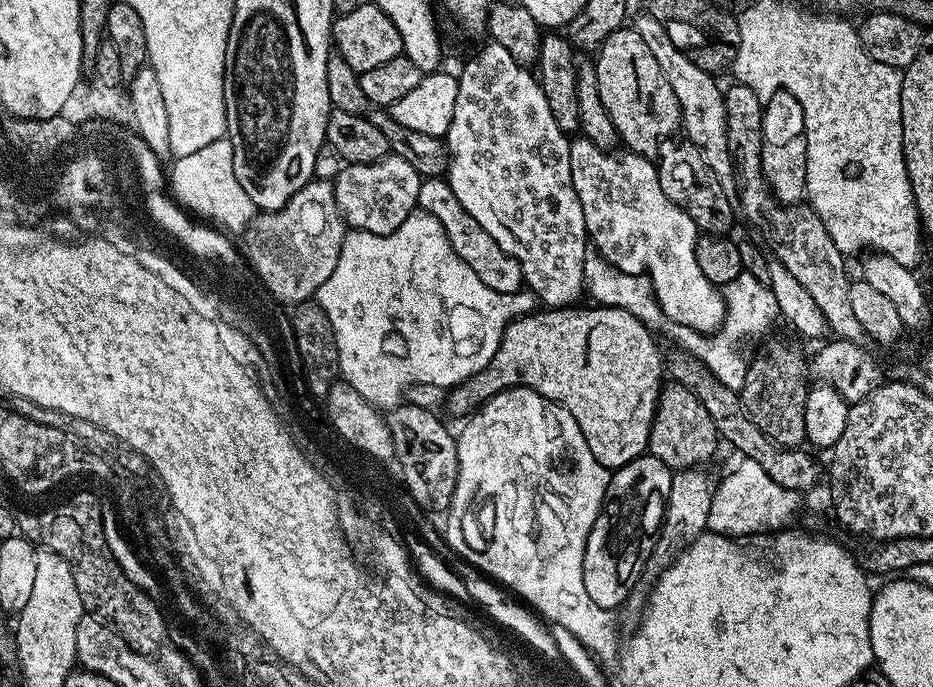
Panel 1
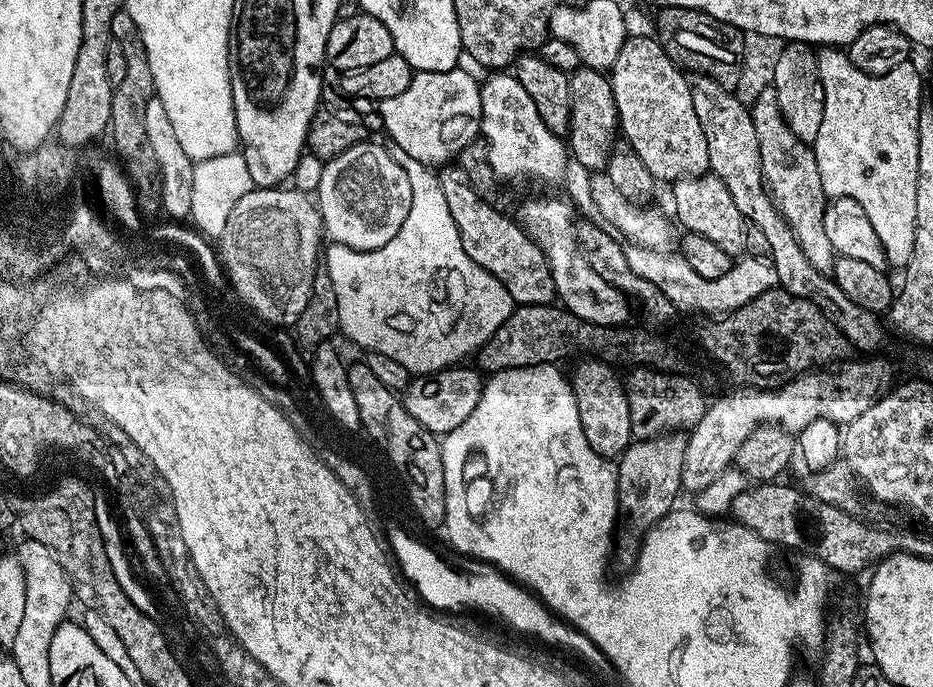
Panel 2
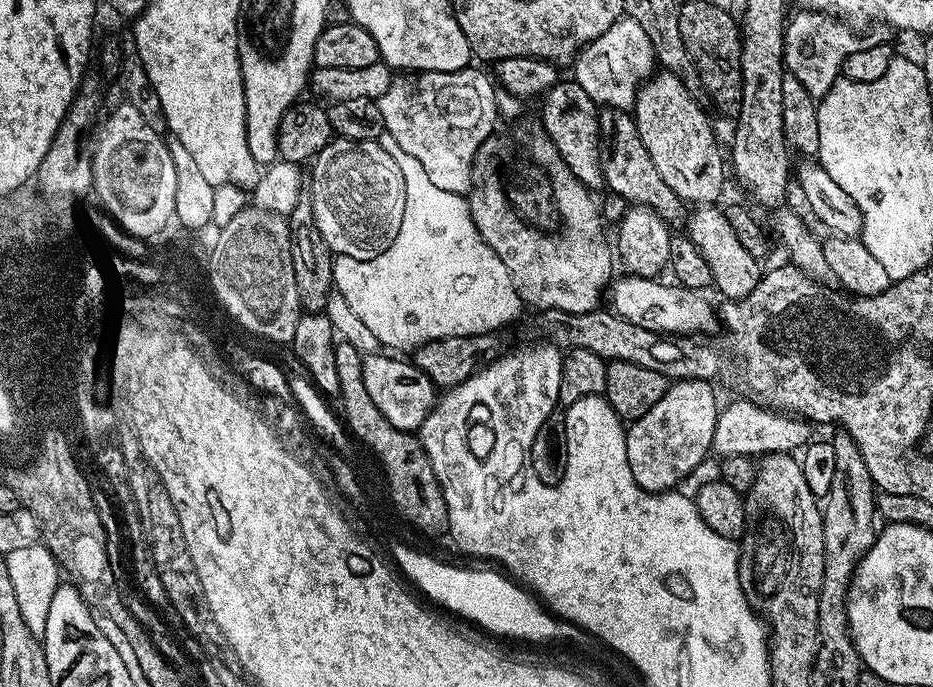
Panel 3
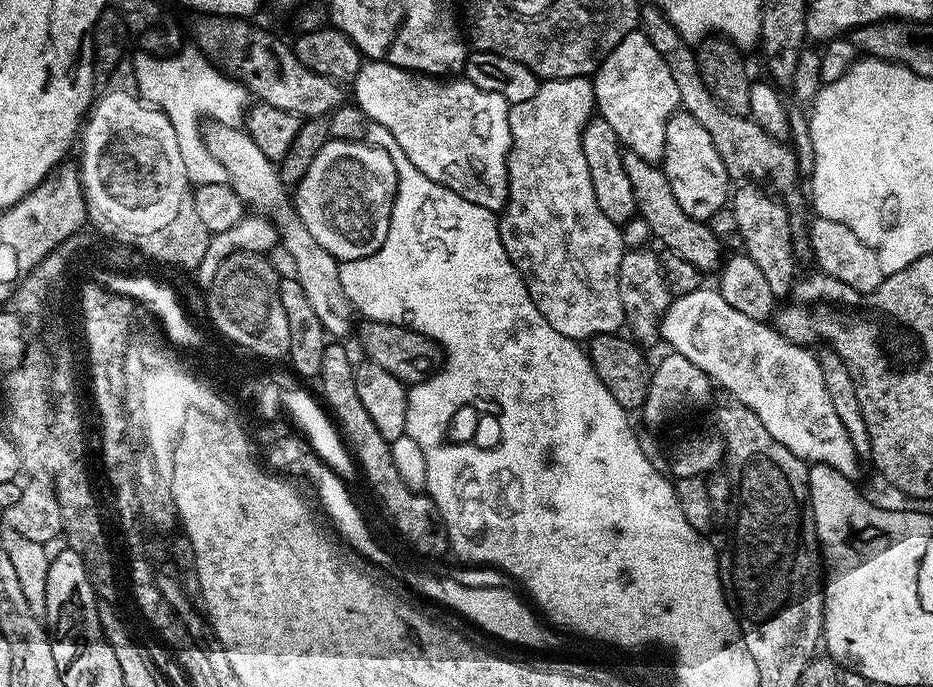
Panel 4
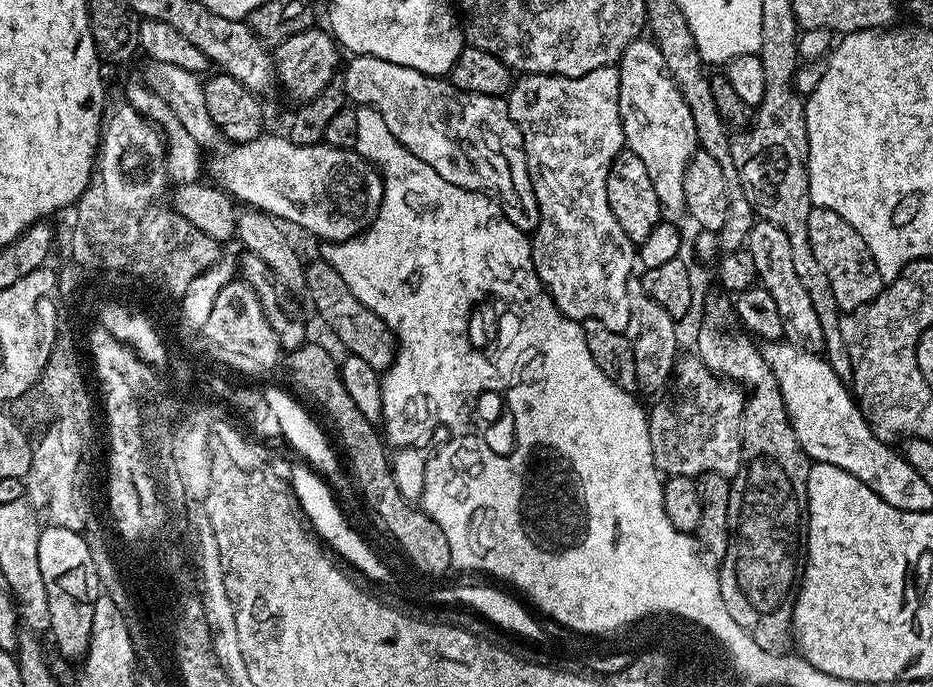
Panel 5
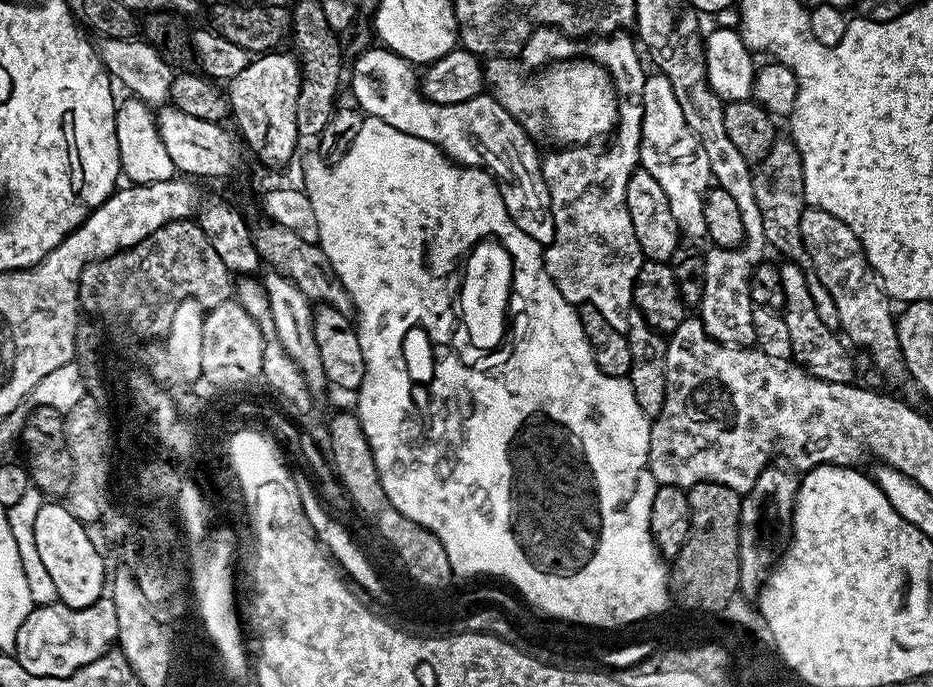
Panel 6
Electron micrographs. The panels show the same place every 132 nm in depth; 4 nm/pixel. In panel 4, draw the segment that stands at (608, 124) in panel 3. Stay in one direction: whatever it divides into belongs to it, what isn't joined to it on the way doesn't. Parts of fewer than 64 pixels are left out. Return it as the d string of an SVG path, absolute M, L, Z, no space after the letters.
M629 150L624 152L624 165L626 178L630 178L630 186L634 186L634 202L639 219L644 219L645 226L665 244L663 247L667 251L678 254L678 258L686 258L686 262L692 263L702 274L715 273L722 263L721 242L711 233L705 221L690 218L686 210L678 206L678 198L674 198L670 190L663 167Z

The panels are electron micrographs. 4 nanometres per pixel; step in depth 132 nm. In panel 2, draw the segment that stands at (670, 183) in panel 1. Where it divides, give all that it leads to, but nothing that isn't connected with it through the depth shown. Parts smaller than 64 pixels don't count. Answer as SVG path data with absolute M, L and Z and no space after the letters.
M711 174L691 176L675 181L671 188L672 204L676 207L675 219L678 224L680 219L681 229L703 234L705 238L710 238L710 242L715 242L721 250L726 250L726 254L734 258L745 251L746 221L738 206L734 206L734 198L730 198L730 190L726 190L726 182L722 182L722 178Z

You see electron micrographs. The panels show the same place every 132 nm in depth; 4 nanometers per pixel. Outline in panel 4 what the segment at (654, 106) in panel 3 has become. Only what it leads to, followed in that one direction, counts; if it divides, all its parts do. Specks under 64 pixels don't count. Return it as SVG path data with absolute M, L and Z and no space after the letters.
M678 110L666 122L666 146L662 167L670 182L670 190L674 198L678 198L678 206L686 210L686 214L695 220L707 222L720 208L730 200L730 177L714 141L702 127L702 122L690 113Z

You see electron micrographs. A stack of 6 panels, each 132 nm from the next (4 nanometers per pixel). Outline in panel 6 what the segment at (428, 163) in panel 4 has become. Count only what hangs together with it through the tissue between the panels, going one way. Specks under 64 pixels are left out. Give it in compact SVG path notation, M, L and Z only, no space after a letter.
M383 46L368 48L352 64L352 96L355 107L365 116L382 118L382 122L390 122L394 130L402 130L402 134L414 134L414 138L422 138L426 142L434 142L457 164L464 164L467 168L483 168L491 172L500 188L502 198L506 202L506 210L510 218L534 242L546 246L554 238L554 214L550 206L550 190L544 181L540 169L541 153L536 153L537 145L531 136L524 131L524 127L516 121L491 94L481 94L470 98L466 102L453 104L439 104L430 102L420 92L418 72L407 60L394 54Z

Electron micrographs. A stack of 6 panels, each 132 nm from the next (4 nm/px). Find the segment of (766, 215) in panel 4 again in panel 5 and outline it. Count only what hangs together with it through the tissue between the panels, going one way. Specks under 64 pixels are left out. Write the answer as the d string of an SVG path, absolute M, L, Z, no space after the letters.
M757 219L748 235L746 251L754 258L757 281L763 288L770 290L774 303L778 306L780 317L782 317L784 340L803 352L823 353L822 322L818 322L818 313L810 302L810 294L806 294L806 289L802 287L802 282L794 271L790 238L786 238L786 233L778 230L774 222Z

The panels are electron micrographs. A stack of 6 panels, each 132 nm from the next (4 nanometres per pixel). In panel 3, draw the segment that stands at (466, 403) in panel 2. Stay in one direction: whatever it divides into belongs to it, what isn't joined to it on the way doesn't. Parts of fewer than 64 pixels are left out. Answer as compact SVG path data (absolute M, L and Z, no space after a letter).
M380 350L365 355L362 362L362 382L370 393L374 406L378 406L379 412L385 416L386 422L390 422L390 426L398 426L398 430L415 433L429 423L437 407L435 404L438 389L433 380L426 378L426 374L422 374L422 370L418 370L411 359L399 360L396 356L399 355L385 354Z

